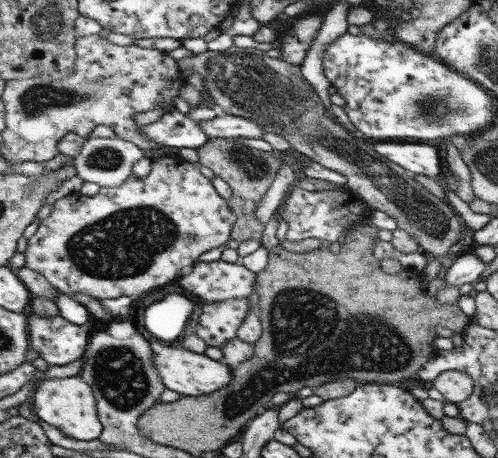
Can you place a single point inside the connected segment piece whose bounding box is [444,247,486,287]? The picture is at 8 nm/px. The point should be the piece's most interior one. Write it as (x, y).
(465, 268)

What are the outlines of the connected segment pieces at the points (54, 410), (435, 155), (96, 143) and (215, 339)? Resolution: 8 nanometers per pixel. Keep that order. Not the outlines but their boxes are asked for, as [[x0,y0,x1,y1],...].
[[33,374,104,441],[371,141,442,179],[73,135,145,187],[196,298,249,347]]

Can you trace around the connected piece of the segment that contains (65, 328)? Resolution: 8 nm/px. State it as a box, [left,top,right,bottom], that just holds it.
[25,310,92,366]

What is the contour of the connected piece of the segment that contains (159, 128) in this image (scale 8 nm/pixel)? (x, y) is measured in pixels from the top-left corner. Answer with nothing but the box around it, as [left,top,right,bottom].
[142,109,211,148]

